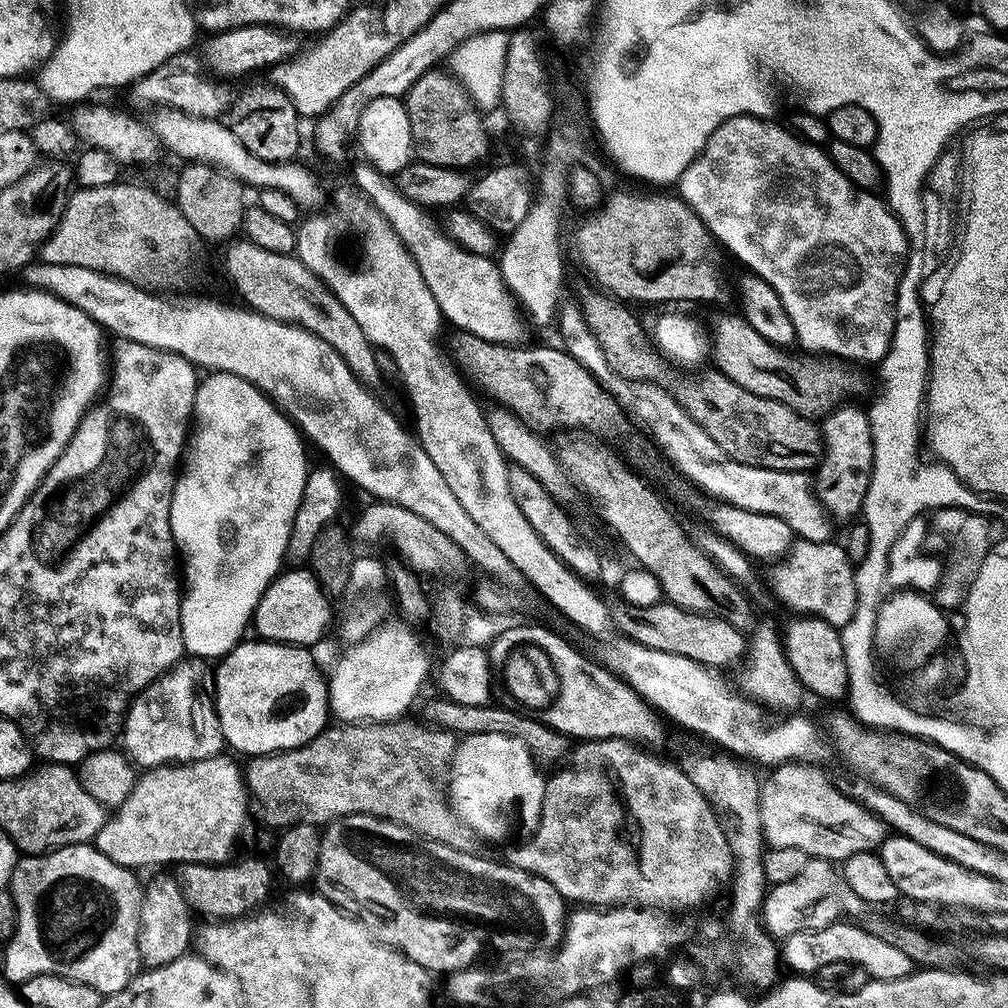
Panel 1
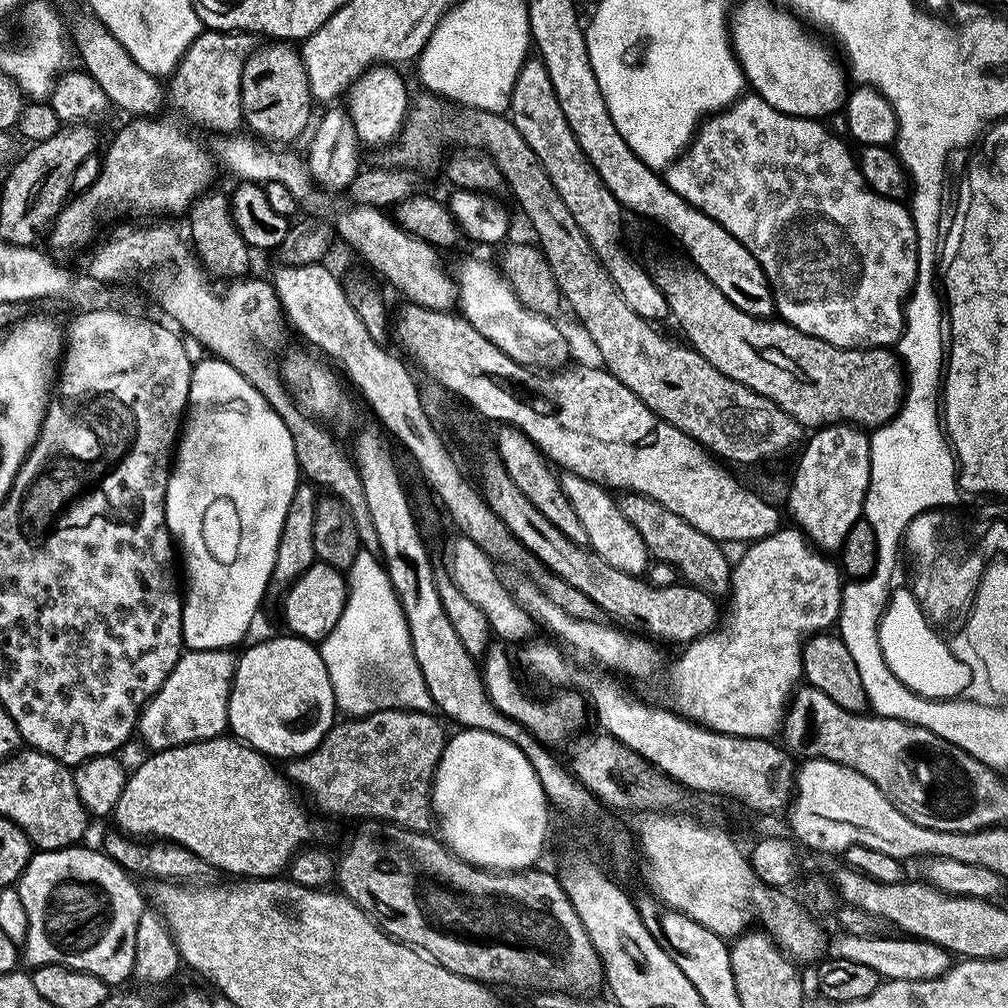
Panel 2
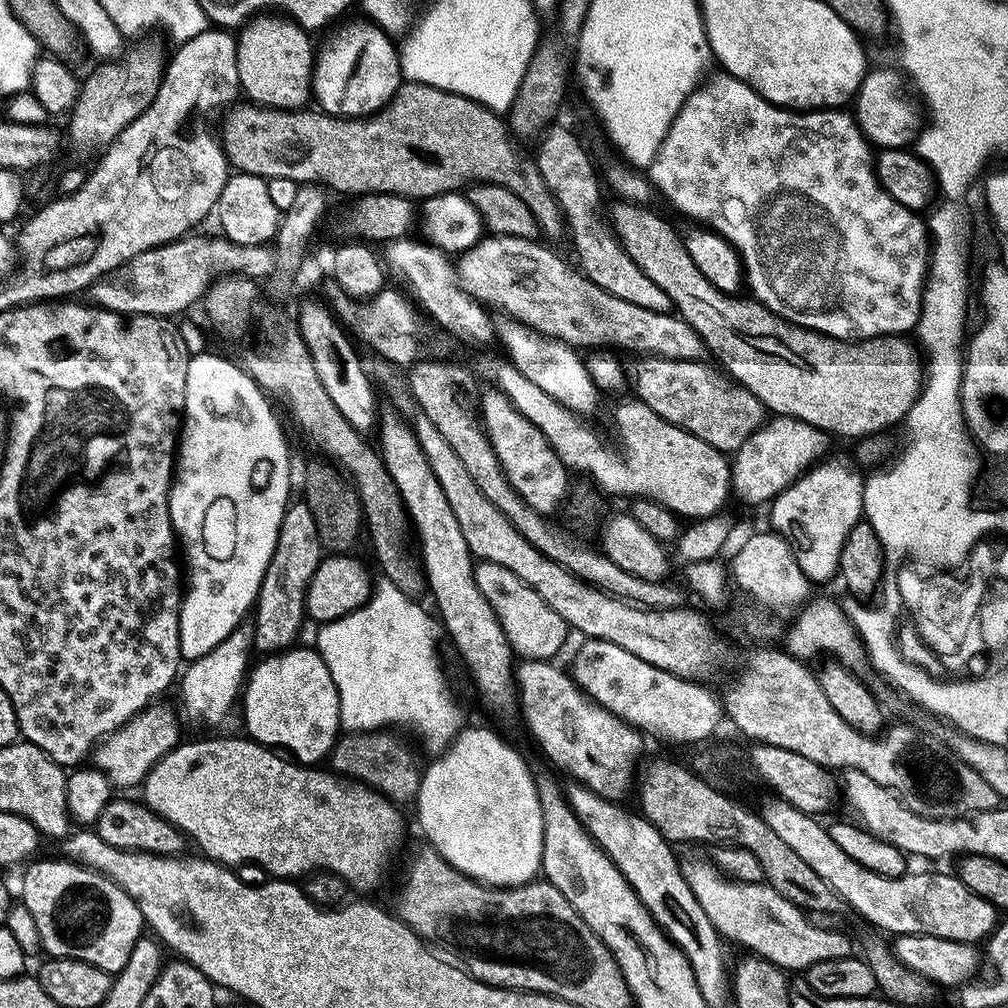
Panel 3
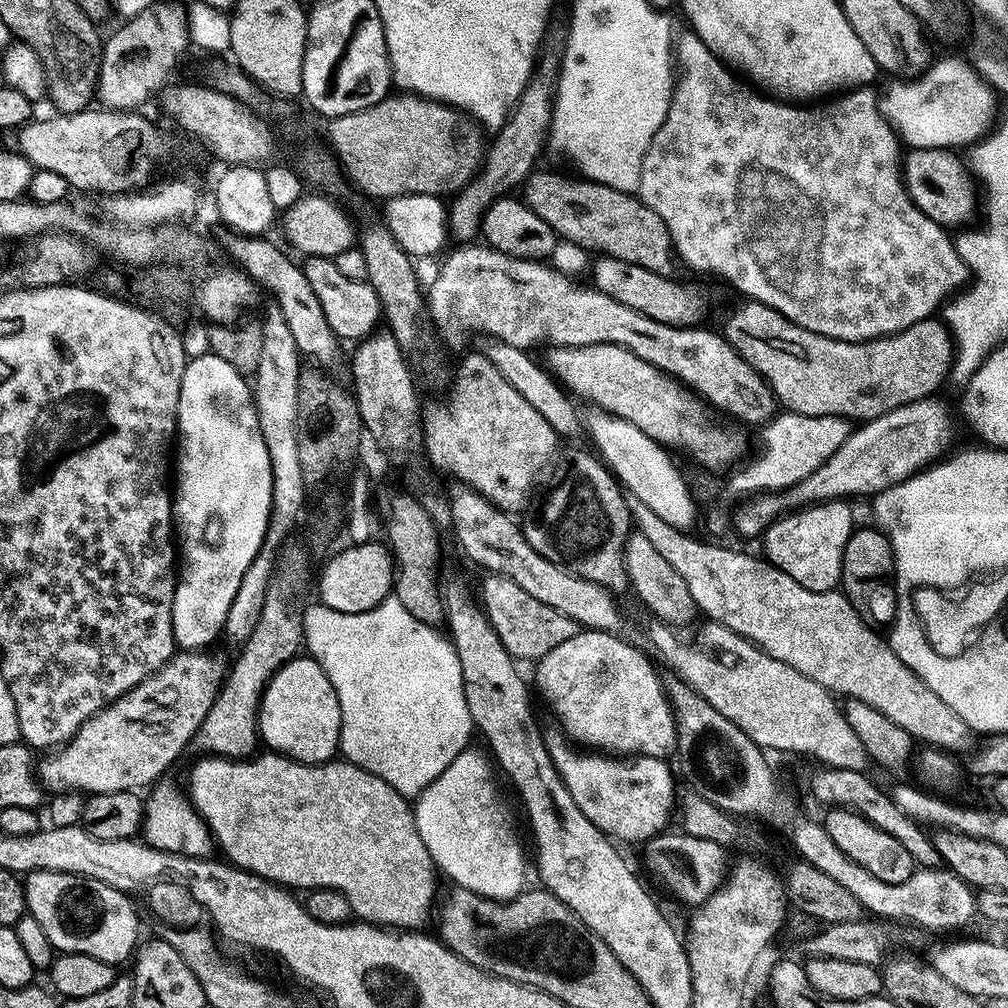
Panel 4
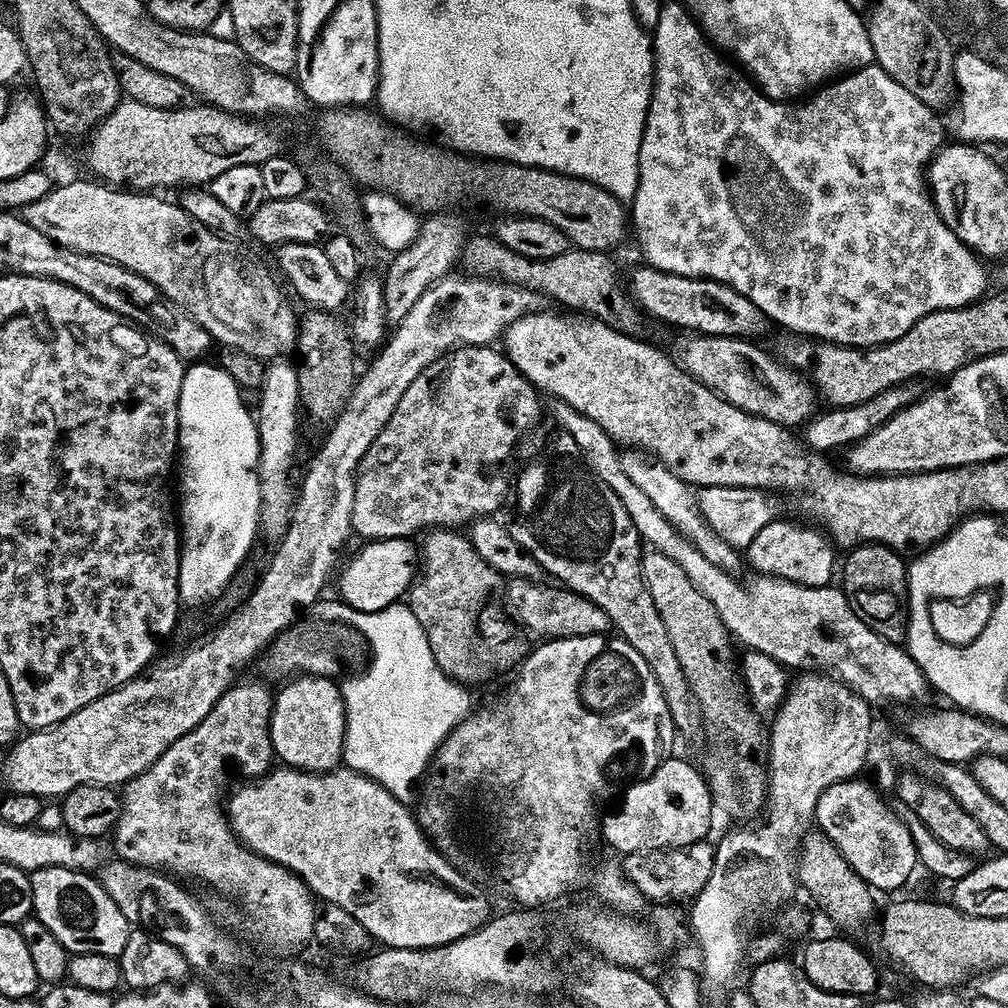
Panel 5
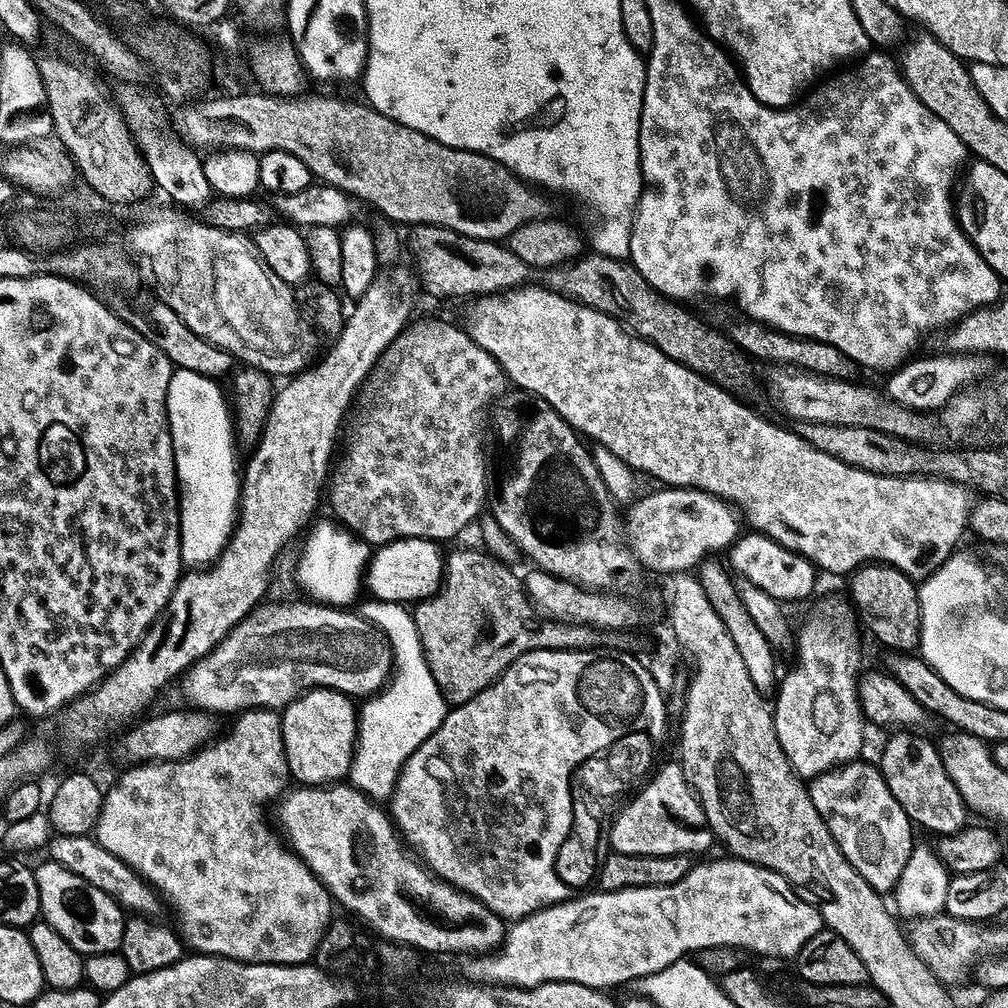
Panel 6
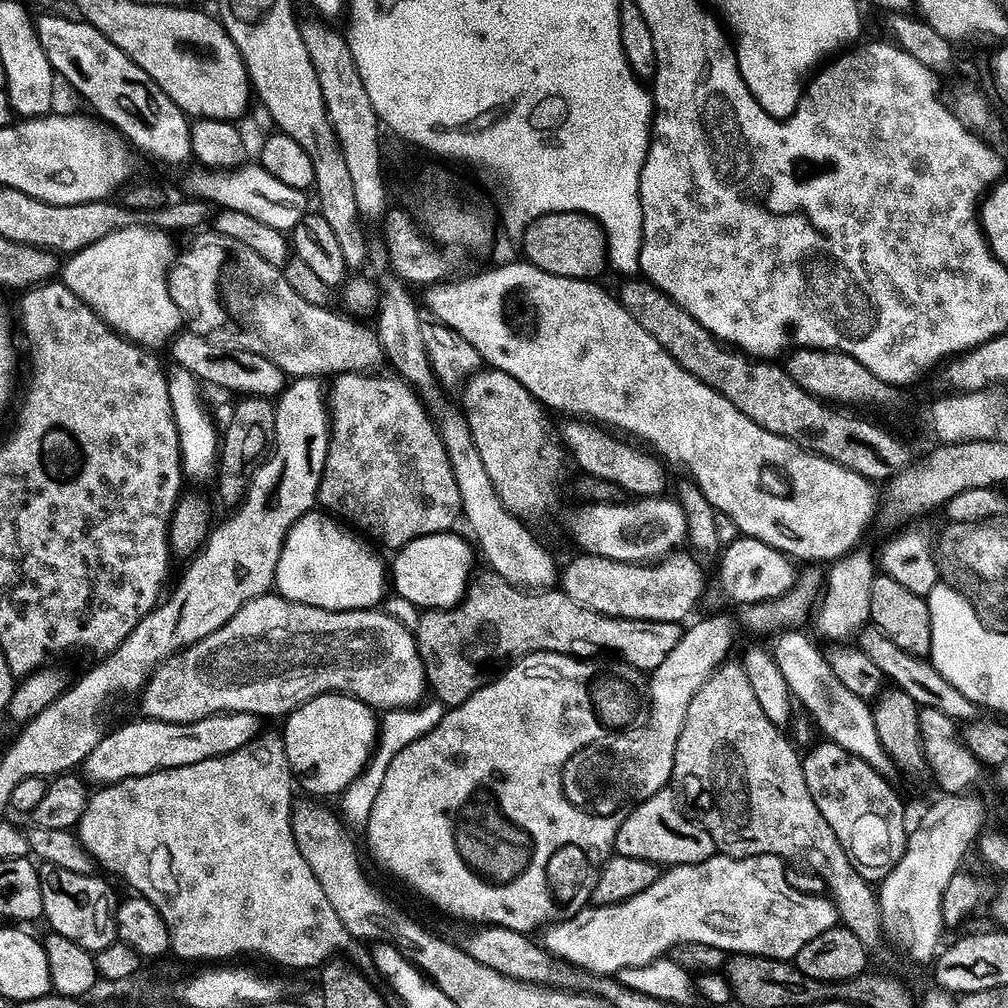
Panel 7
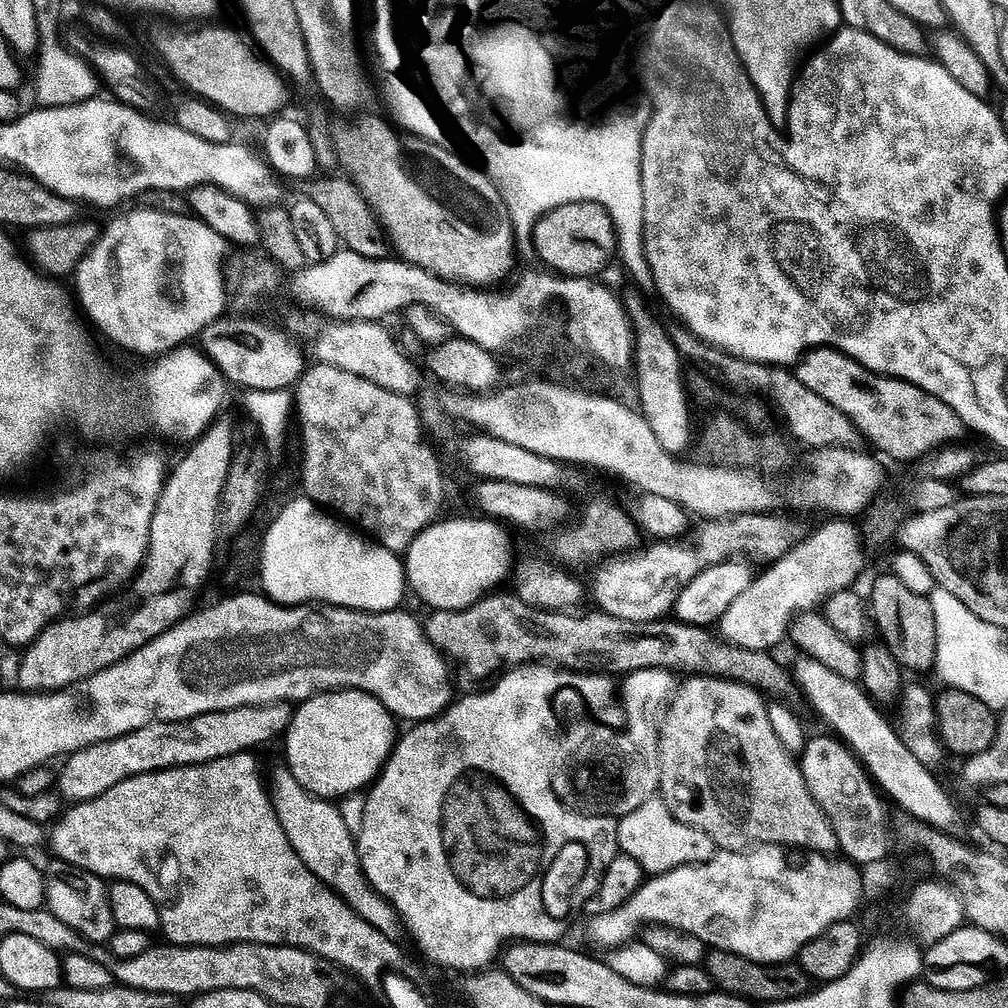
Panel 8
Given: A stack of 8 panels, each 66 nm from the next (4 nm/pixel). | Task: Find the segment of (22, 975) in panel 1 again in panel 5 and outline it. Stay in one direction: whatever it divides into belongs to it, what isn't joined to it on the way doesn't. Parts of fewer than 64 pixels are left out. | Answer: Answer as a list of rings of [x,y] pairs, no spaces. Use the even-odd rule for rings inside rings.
[[[47,868],[31,873],[33,886],[33,906],[35,919],[42,921],[46,930],[62,942],[64,949],[72,956],[82,954],[102,954],[117,958],[126,950],[126,942],[130,942],[130,934],[134,931],[129,913],[123,912],[118,902],[110,898],[110,894],[100,884],[95,875],[86,872],[75,872],[65,868]]]

